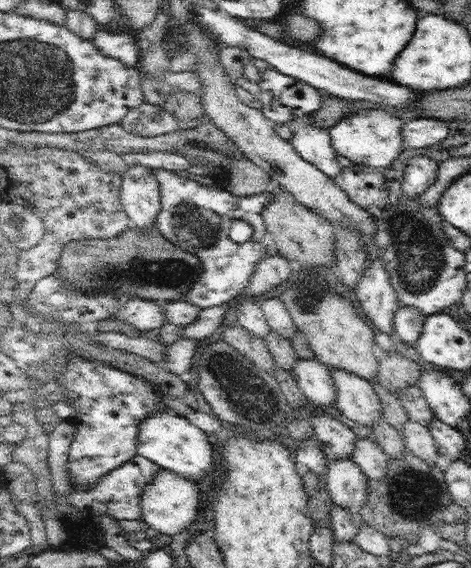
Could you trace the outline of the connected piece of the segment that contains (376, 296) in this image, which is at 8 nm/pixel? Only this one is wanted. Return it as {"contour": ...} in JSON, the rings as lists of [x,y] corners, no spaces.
{"contour":[[[382,258],[371,262],[356,293],[366,315],[378,330],[393,334],[395,338],[394,316],[400,307],[400,298],[394,288],[392,274]]]}

